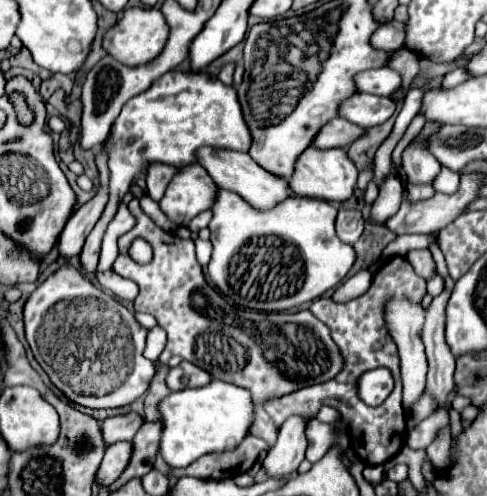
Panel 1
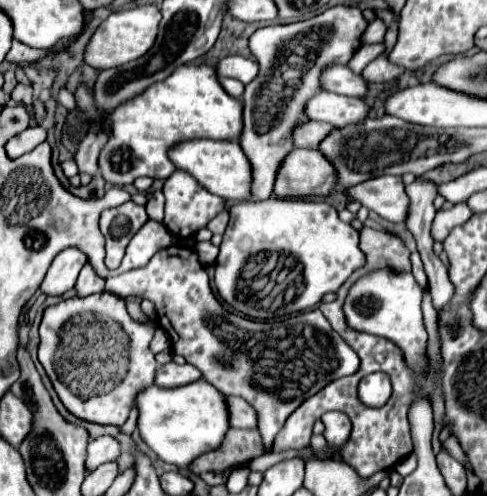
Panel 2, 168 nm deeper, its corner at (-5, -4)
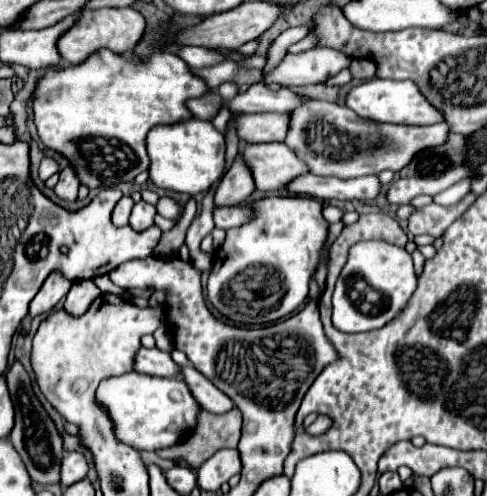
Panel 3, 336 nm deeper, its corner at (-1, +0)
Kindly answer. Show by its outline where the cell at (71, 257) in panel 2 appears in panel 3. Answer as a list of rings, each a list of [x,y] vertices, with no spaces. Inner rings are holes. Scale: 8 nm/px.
[[[51,273],[51,277],[47,277],[47,281],[39,289],[39,293],[33,297],[33,301],[29,305],[29,315],[35,317],[39,313],[51,311],[61,301],[61,297],[67,295],[69,287],[71,287],[71,281],[67,277],[63,277],[63,273]]]

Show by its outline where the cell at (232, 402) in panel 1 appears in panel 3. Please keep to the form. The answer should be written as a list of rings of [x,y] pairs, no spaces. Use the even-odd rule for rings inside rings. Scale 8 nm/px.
[[[137,371],[101,381],[97,401],[109,411],[109,417],[115,423],[115,435],[137,451],[159,451],[177,445],[191,433],[201,409],[183,379],[149,377]]]

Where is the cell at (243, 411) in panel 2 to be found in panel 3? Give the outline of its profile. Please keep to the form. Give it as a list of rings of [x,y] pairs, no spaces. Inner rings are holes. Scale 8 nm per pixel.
[[[191,365],[183,367],[183,379],[203,409],[221,415],[227,413],[231,407],[235,407],[235,403],[223,391],[219,391],[207,377],[203,377],[195,367]]]

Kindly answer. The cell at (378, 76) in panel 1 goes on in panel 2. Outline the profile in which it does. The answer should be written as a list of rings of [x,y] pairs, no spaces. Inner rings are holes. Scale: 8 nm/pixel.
[[[329,63],[319,75],[319,83],[325,91],[339,95],[363,97],[367,93],[367,81],[361,75],[355,75],[347,65]]]

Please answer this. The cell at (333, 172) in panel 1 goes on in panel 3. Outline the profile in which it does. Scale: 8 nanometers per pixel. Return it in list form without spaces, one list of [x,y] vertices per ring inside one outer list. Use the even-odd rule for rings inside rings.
[[[255,143],[245,149],[245,161],[253,171],[259,191],[287,189],[291,179],[309,173],[307,165],[285,143]]]

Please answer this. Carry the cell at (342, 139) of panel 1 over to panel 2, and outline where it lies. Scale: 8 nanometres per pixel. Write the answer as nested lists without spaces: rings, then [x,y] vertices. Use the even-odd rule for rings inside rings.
[[[305,121],[299,123],[293,129],[293,147],[307,147],[307,149],[317,149],[319,141],[331,131],[333,127],[321,121]]]

